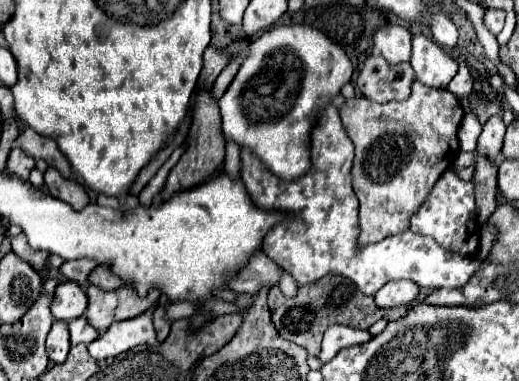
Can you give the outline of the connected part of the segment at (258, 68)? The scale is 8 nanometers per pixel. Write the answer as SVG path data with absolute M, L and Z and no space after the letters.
M279 25L265 31L249 45L249 57L237 77L219 101L223 133L237 145L251 149L277 177L293 181L307 173L309 163L309 131L317 115L329 101L339 95L341 87L351 81L353 65L343 49L329 37L309 25Z

